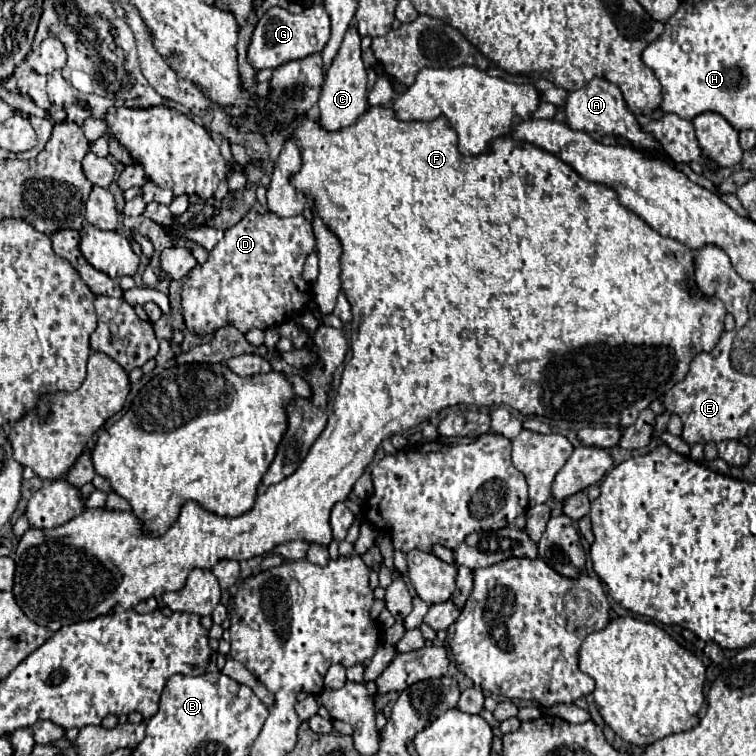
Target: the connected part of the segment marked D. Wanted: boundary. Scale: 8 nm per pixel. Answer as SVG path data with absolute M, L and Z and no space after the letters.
M252 210L246 218L242 218L238 224L224 232L224 238L210 252L208 262L198 264L188 274L188 280L182 288L182 314L186 326L196 334L214 334L218 328L230 322L246 334L252 328L266 330L270 326L292 320L312 300L312 288L302 278L304 260L312 252L314 234L310 222L304 216L278 218L276 214L258 214Z

